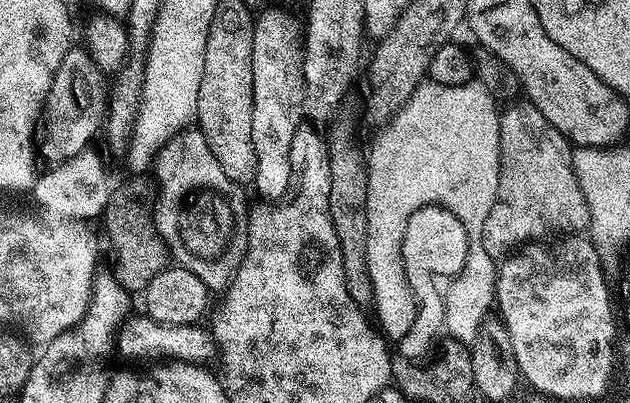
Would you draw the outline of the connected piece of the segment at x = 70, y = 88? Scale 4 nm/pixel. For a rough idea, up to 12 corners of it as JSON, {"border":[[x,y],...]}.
{"border":[[71,46],[45,95],[39,156],[65,164],[105,119],[107,80]]}

